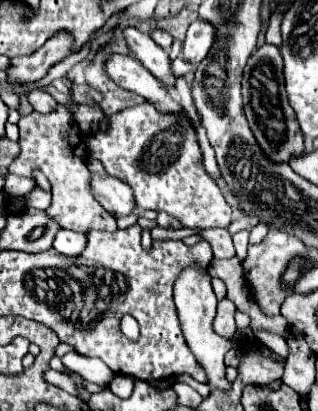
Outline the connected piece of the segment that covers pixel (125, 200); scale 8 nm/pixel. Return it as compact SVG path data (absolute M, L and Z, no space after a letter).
M91 173L91 193L103 205L105 211L115 217L129 215L133 205L133 191L121 179L107 173Z

